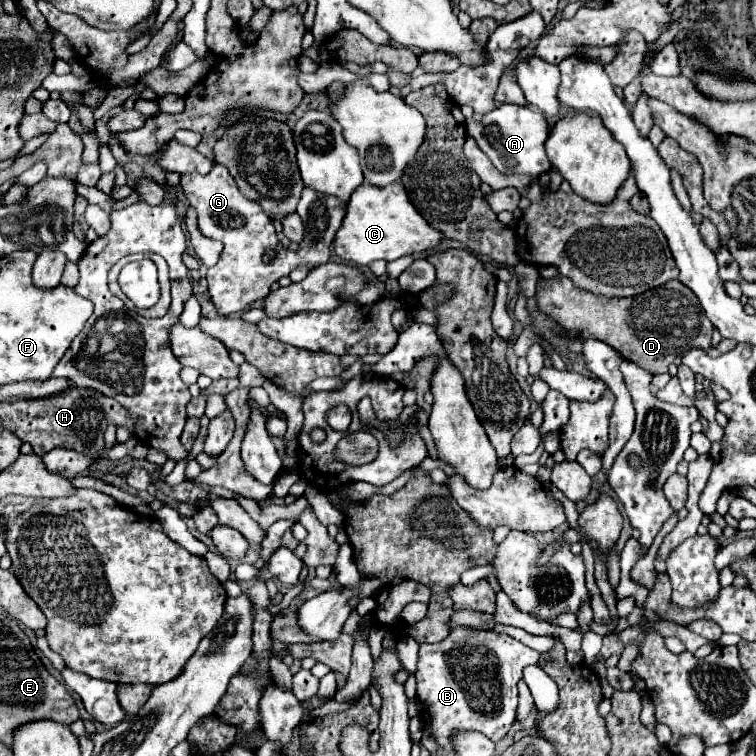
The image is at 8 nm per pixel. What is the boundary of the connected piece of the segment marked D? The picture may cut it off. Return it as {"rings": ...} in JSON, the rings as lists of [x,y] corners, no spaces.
{"rings":[[[557,274],[551,280],[543,280],[537,286],[539,310],[553,316],[563,328],[581,332],[583,340],[601,340],[623,354],[625,360],[633,360],[651,374],[663,374],[665,364],[683,356],[691,348],[709,348],[713,324],[707,320],[703,308],[699,308],[697,296],[679,280],[649,290],[633,298],[605,298],[591,292],[581,292],[569,278]]]}

